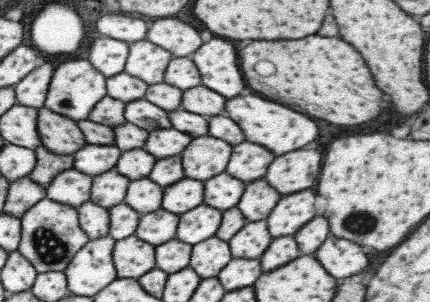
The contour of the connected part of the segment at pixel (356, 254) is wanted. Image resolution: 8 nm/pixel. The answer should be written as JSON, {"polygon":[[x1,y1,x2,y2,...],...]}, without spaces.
{"polygon":[[327,238,314,256,334,278,349,278,361,274,370,265,370,257,364,254,362,246,344,238]]}

